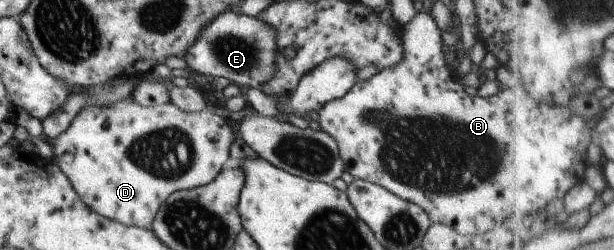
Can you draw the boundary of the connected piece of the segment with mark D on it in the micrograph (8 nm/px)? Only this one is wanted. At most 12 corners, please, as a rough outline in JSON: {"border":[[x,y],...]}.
{"border":[[170,102],[85,105],[50,144],[79,200],[150,230],[239,136]]}

